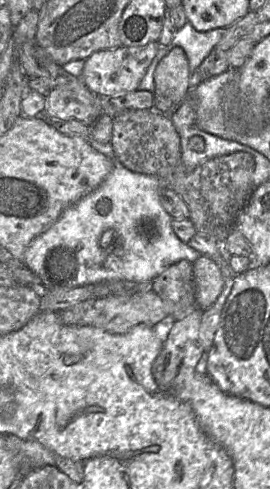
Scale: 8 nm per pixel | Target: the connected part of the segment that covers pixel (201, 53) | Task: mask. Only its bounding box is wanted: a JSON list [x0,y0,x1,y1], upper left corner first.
[159,21,226,73]

